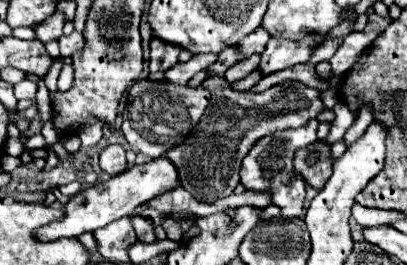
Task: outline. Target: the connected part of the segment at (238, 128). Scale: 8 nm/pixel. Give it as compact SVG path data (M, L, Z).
M213 73L201 83L201 87L213 93L209 109L205 109L201 121L193 127L187 139L165 153L179 173L181 187L201 203L215 203L217 199L229 197L233 193L233 189L241 183L241 161L259 139L275 131L297 129L309 119L315 119L325 109L319 97L319 89L305 87L297 81L275 85L263 93L249 93L233 91L231 83Z

